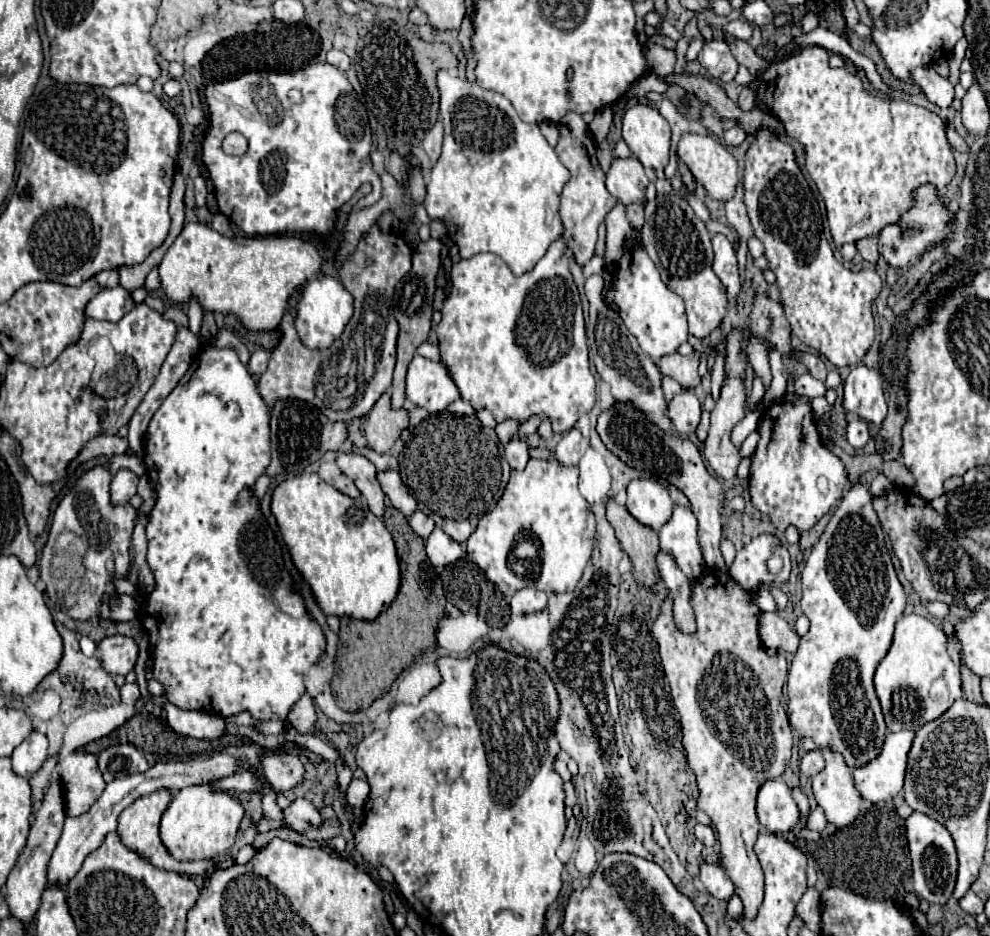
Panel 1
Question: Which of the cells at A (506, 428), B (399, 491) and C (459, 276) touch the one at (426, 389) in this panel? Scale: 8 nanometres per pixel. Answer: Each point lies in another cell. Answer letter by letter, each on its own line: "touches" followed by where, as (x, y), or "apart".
A: apart
B: apart
C: touches (451, 377)

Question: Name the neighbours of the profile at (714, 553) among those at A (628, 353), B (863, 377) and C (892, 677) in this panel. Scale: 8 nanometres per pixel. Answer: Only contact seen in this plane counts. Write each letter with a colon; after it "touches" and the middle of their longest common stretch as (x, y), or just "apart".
A: touches (645, 415)
B: apart
C: apart

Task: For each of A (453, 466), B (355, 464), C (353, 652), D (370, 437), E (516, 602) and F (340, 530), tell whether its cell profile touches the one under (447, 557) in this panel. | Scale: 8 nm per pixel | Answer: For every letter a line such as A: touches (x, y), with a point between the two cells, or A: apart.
A: touches (449, 535)
B: apart
C: touches (427, 555)
D: apart
E: apart
F: apart

